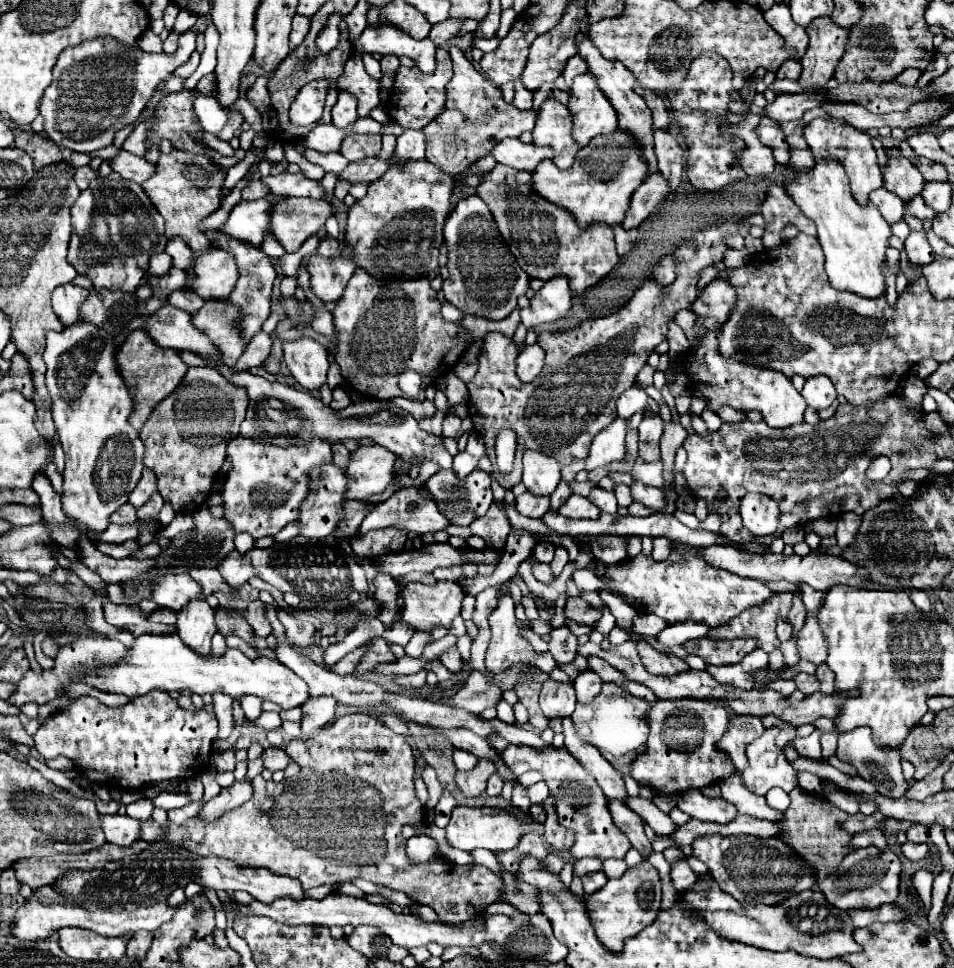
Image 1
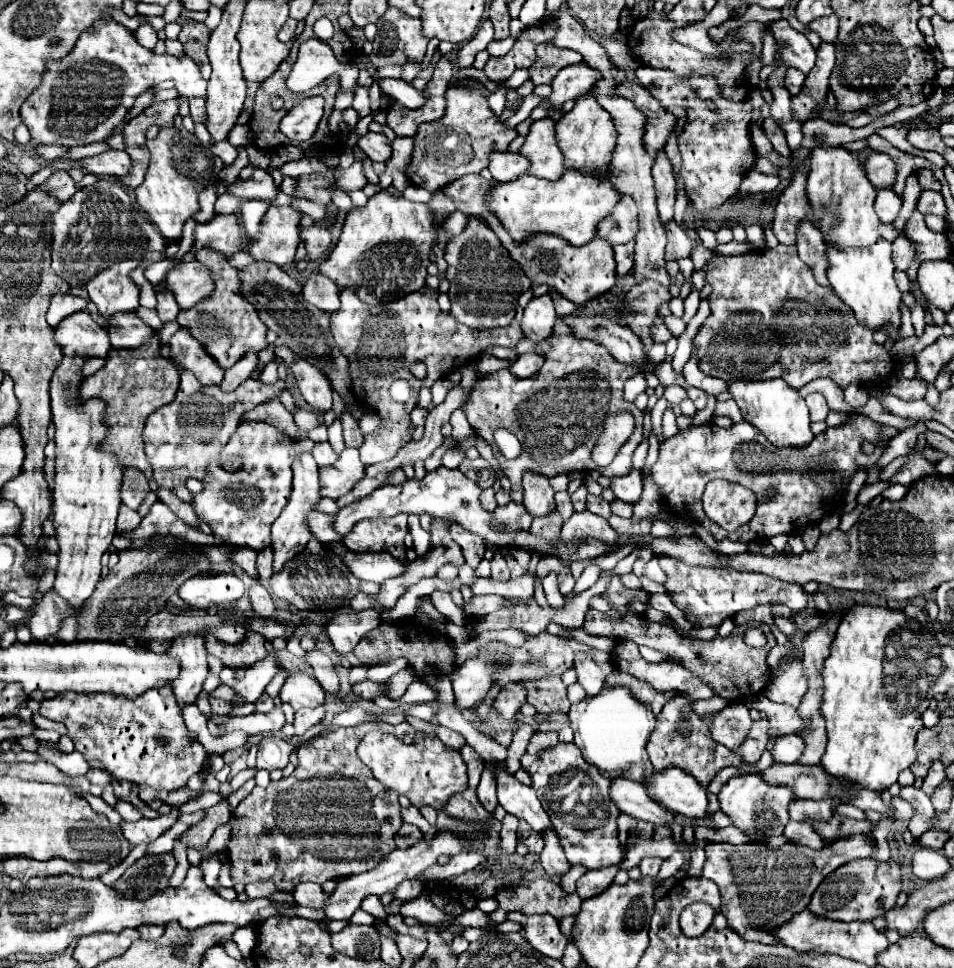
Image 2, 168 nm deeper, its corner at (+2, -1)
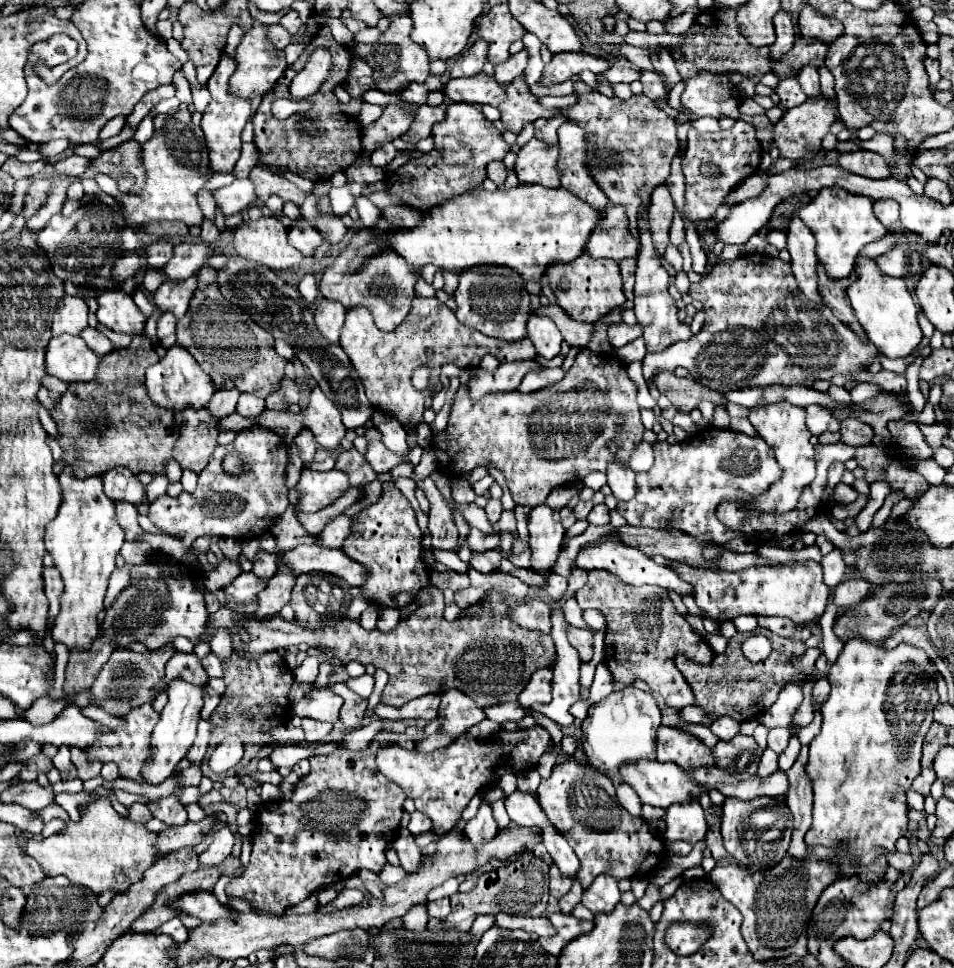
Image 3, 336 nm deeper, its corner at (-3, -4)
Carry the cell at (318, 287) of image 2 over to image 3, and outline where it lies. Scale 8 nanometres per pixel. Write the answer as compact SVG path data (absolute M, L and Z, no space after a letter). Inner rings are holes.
M320 297L316 301L314 321L318 325L318 331L330 343L338 343L338 335L340 335L340 329L344 325L344 315L346 315L346 309L342 307L342 303L330 301L330 299L324 299L324 297Z

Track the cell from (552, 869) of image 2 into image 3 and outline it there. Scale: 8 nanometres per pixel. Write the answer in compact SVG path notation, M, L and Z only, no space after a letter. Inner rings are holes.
M556 863L550 865L550 893L552 893L556 899L560 899L562 895L566 895L566 893L570 891L572 883L574 883L574 879L572 879L572 877L568 879L566 875L562 875L562 873L558 871L558 867L556 867Z

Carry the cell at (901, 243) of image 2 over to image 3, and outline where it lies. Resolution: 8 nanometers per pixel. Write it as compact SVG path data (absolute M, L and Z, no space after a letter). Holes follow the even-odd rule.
M900 245L890 249L888 253L876 257L876 263L880 263L880 269L886 275L896 275L896 277L906 277L908 273L908 255Z

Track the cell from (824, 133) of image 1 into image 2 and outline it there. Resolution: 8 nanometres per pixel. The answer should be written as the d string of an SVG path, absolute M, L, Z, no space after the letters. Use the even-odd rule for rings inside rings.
M821 146L811 152L811 172L807 176L807 198L815 212L815 218L823 218L823 208L833 208L833 226L825 236L827 244L833 248L847 246L869 246L875 244L877 238L893 241L902 232L895 230L893 224L883 224L873 210L873 202L877 196L877 188L867 180L863 162L857 154L847 152L845 148L829 148Z

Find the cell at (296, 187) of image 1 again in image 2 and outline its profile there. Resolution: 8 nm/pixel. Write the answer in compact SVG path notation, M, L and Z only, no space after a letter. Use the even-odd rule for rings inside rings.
M255 168L251 178L245 182L235 182L227 188L229 194L241 198L241 200L263 200L263 202L273 202L277 196L277 186L271 178L271 174Z

